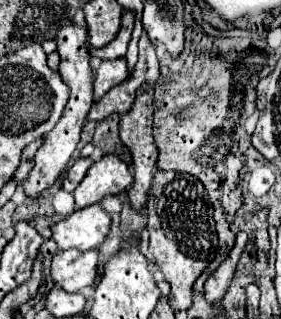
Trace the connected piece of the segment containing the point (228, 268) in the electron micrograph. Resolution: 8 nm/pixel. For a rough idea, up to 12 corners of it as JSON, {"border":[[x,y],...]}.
{"border":[[246,241],[236,243],[220,267],[204,281],[204,299],[218,303],[226,295]]}

